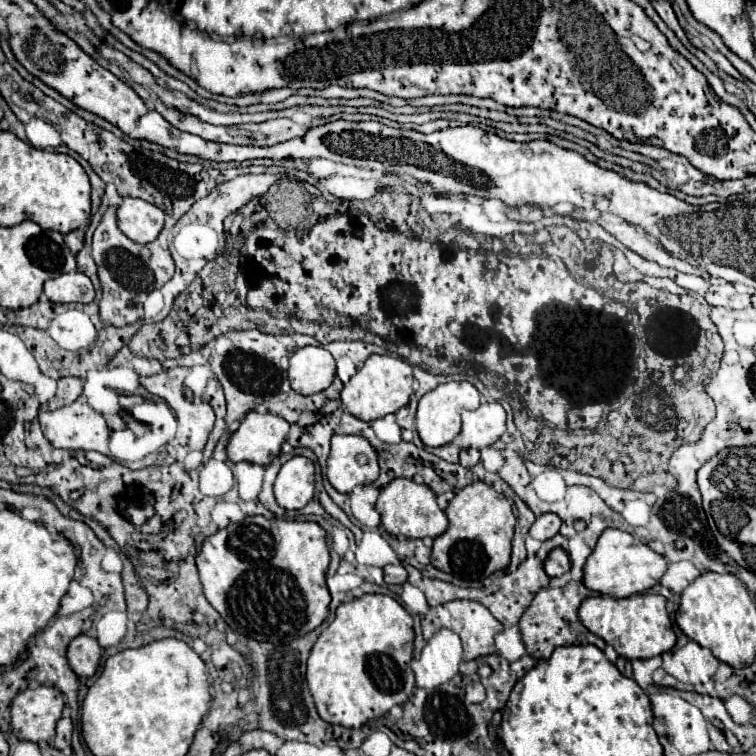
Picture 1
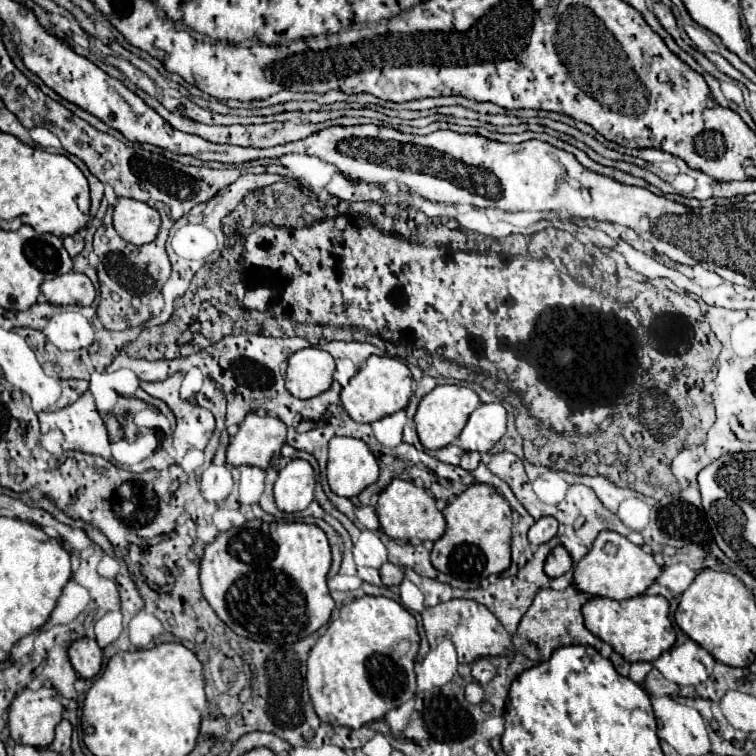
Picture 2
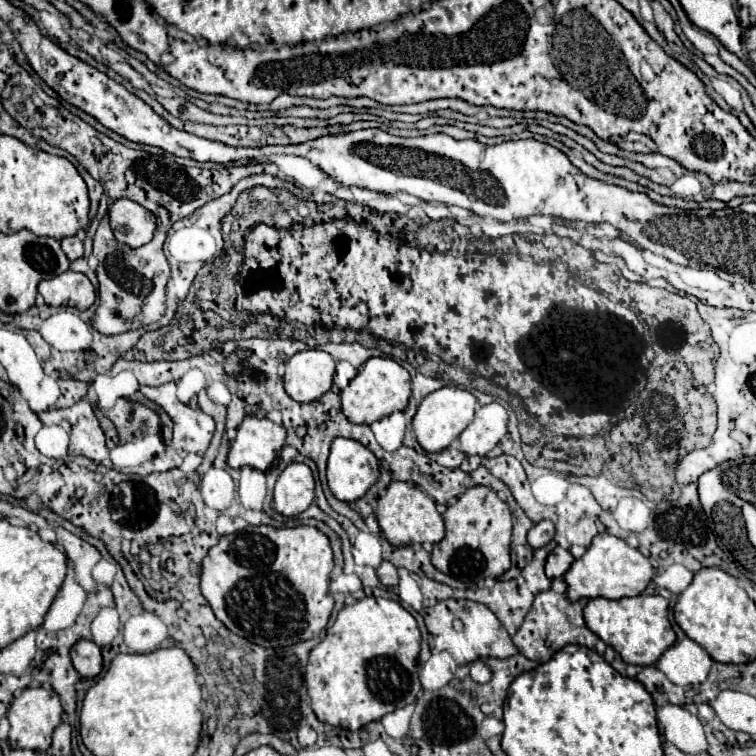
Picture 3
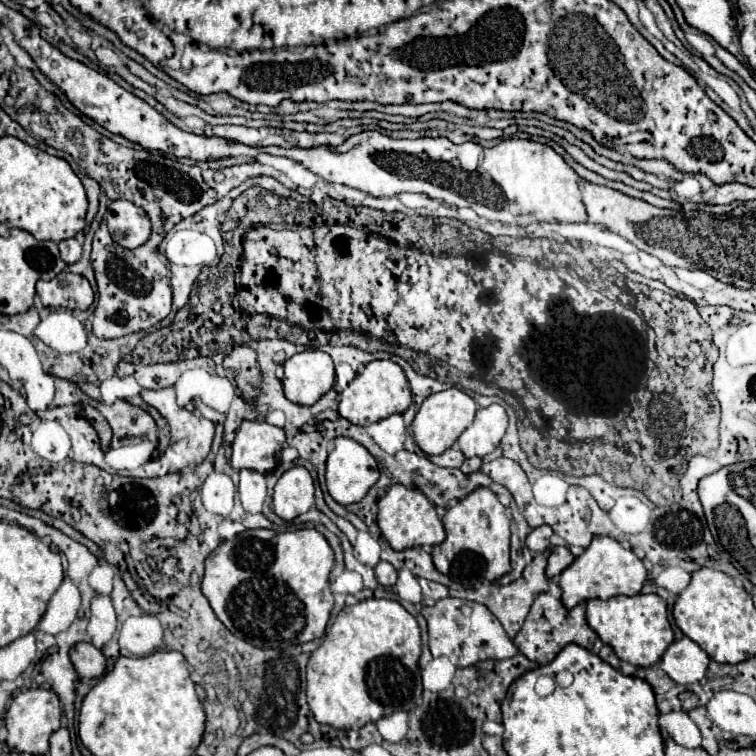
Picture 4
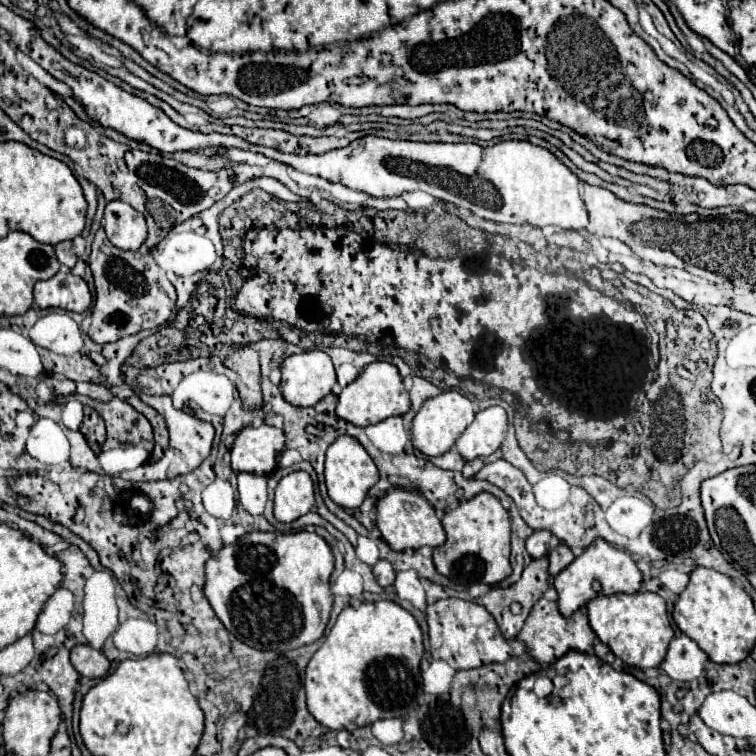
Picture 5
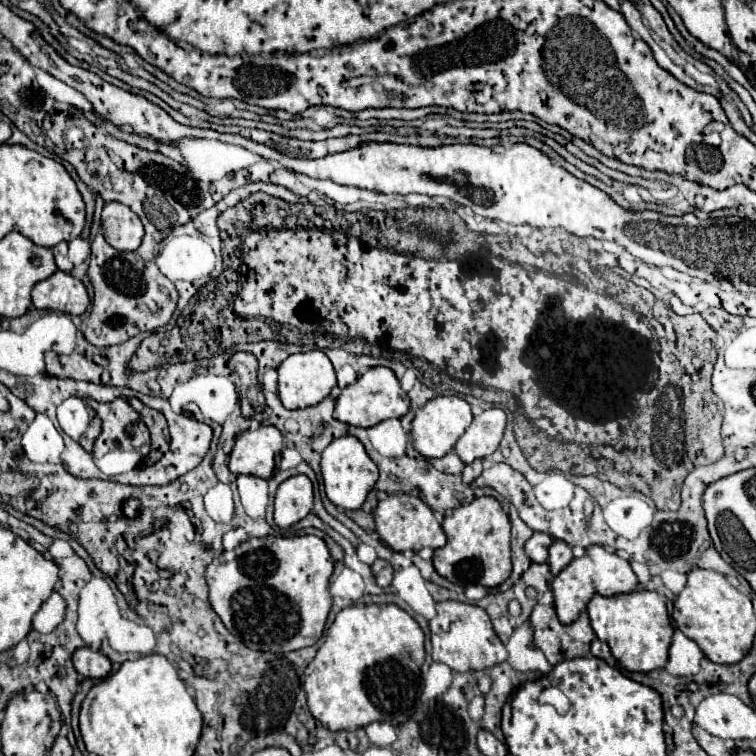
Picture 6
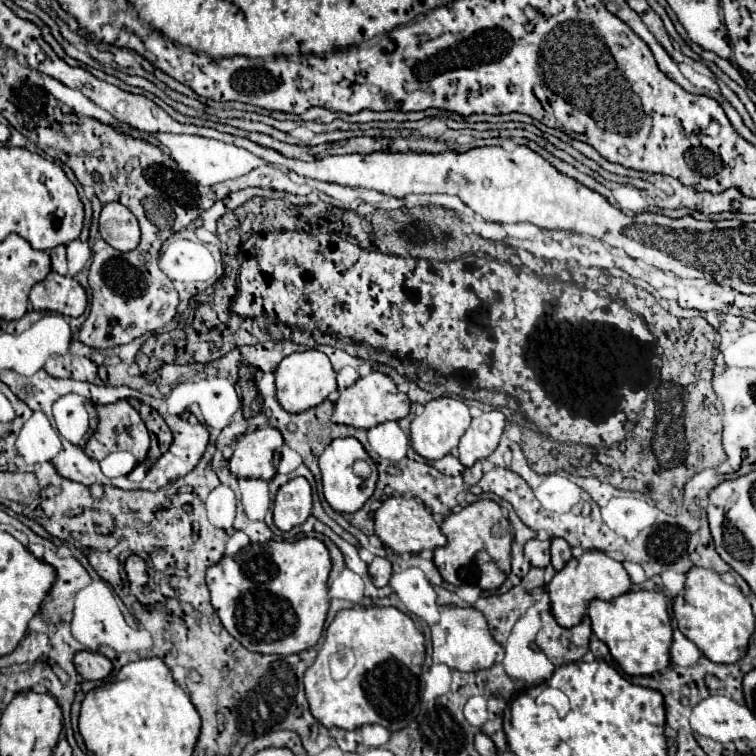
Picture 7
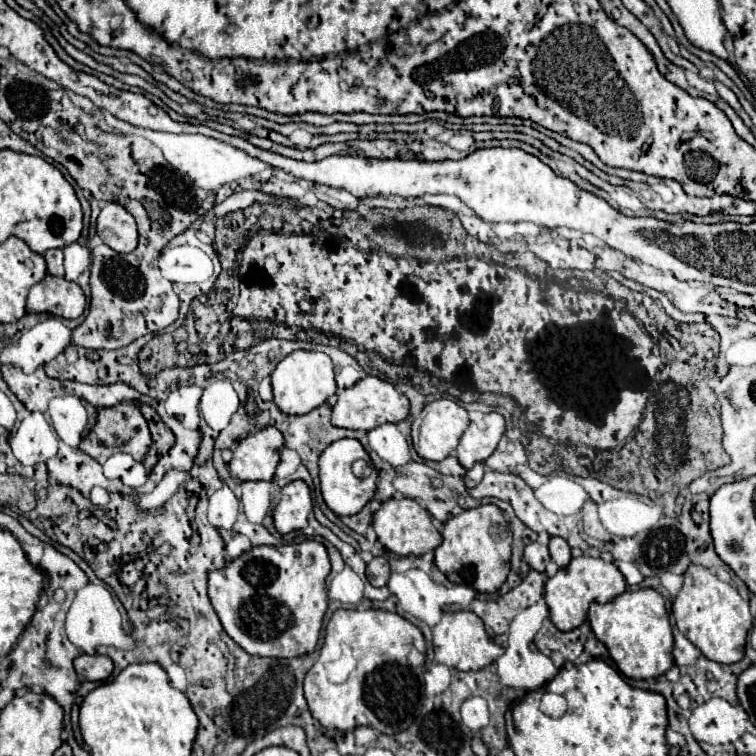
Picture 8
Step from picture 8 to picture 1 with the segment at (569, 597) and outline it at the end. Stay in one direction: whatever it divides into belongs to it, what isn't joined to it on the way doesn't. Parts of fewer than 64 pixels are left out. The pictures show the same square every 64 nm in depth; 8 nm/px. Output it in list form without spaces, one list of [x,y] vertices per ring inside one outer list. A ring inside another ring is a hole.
[[[608,528],[600,536],[594,552],[588,556],[588,562],[584,566],[584,584],[588,584],[590,590],[596,590],[600,594],[608,594],[614,598],[628,598],[638,592],[646,592],[654,584],[660,582],[660,578],[666,574],[668,562],[662,554],[654,552],[648,544],[634,538],[630,532]]]

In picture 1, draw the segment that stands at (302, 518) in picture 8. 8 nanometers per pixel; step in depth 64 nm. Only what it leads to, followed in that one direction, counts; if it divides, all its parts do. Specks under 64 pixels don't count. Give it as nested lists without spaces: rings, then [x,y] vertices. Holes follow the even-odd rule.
[[[292,456],[282,464],[274,482],[276,502],[286,510],[300,510],[314,498],[314,464],[304,456]]]

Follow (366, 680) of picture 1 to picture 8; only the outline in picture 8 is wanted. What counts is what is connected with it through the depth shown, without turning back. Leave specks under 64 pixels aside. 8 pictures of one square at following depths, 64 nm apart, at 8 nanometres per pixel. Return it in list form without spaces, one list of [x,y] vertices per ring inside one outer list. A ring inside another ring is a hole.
[[[336,610],[326,626],[326,638],[320,648],[316,664],[304,678],[304,696],[308,700],[310,714],[324,728],[354,730],[358,726],[372,726],[382,734],[396,734],[408,728],[422,706],[422,676],[408,666],[408,652],[416,648],[426,652],[422,632],[396,612],[388,610]]]

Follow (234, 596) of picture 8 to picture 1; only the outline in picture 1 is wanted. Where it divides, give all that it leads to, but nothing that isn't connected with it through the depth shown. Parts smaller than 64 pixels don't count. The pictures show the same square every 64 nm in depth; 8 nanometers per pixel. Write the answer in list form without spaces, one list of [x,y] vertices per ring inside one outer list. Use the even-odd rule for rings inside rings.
[[[246,516],[238,524],[220,528],[216,534],[204,540],[196,556],[204,596],[216,608],[216,612],[220,612],[224,622],[234,632],[272,644],[296,640],[324,622],[330,604],[330,594],[324,582],[328,562],[330,554],[326,548],[326,532],[320,524],[284,518],[268,520],[264,516]]]

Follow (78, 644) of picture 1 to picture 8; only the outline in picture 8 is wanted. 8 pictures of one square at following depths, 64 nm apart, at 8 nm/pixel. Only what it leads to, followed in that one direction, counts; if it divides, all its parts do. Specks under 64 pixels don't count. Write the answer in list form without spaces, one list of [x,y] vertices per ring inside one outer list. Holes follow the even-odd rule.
[[[80,654],[76,660],[74,660],[74,668],[78,672],[80,678],[84,680],[106,680],[110,674],[112,674],[112,660],[108,656],[88,656],[88,654]]]

